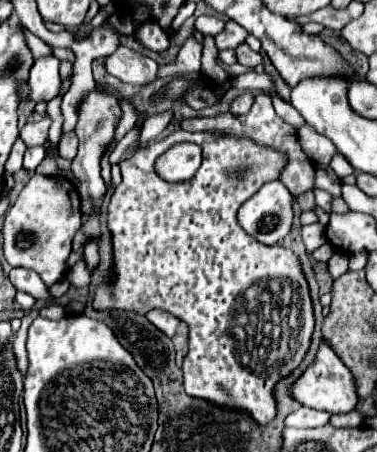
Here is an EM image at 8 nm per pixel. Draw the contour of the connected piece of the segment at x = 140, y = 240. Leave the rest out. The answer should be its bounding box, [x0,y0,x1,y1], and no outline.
[92,130,314,426]

